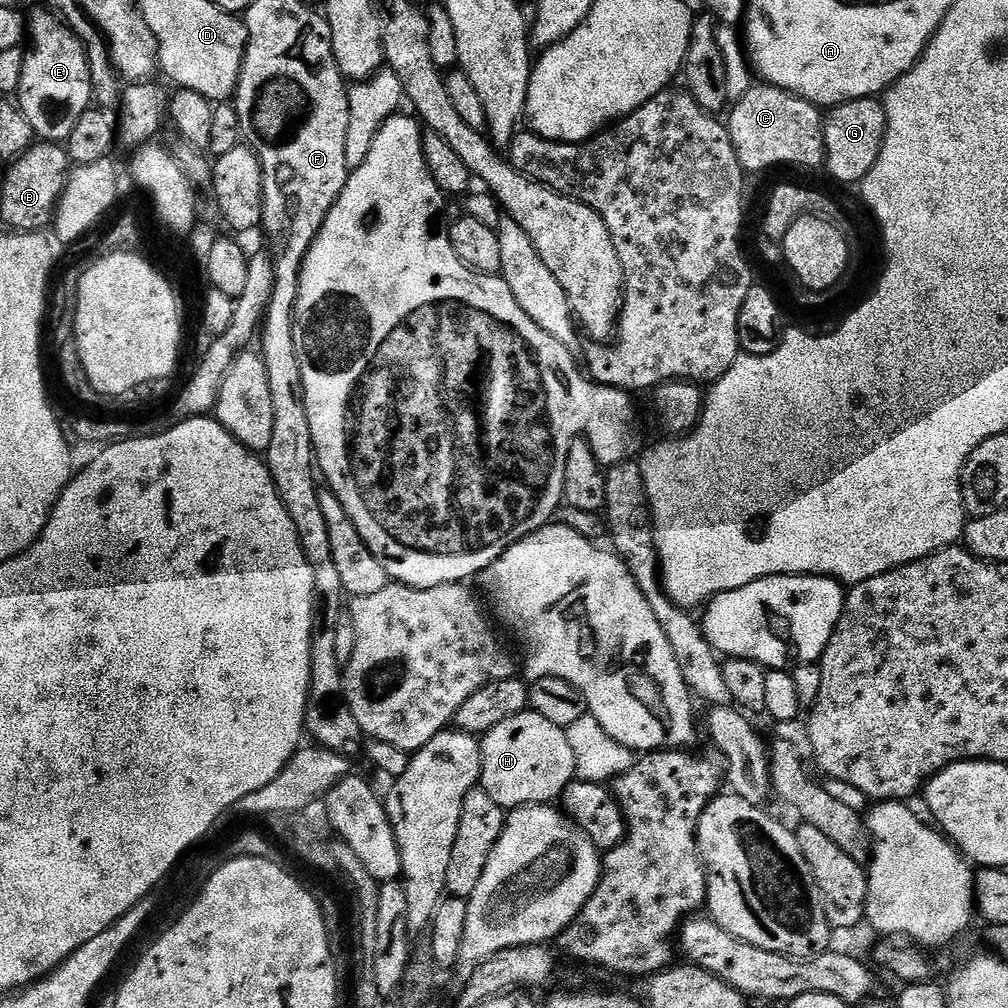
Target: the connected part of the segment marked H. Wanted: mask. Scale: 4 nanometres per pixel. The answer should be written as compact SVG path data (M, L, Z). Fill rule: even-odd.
M531 710L526 712L519 712L510 718L506 718L502 722L498 722L498 726L486 733L483 737L480 746L480 757L482 758L482 766L480 767L480 783L479 787L486 790L486 794L490 794L490 798L494 798L494 802L498 802L498 806L505 810L514 808L524 808L528 804L552 804L559 801L563 797L564 792L568 789L569 784L576 779L576 767L574 766L574 750L570 750L570 742L568 741L568 734L565 729L554 726L554 722L548 721L547 718L542 718L542 714L533 712Z

